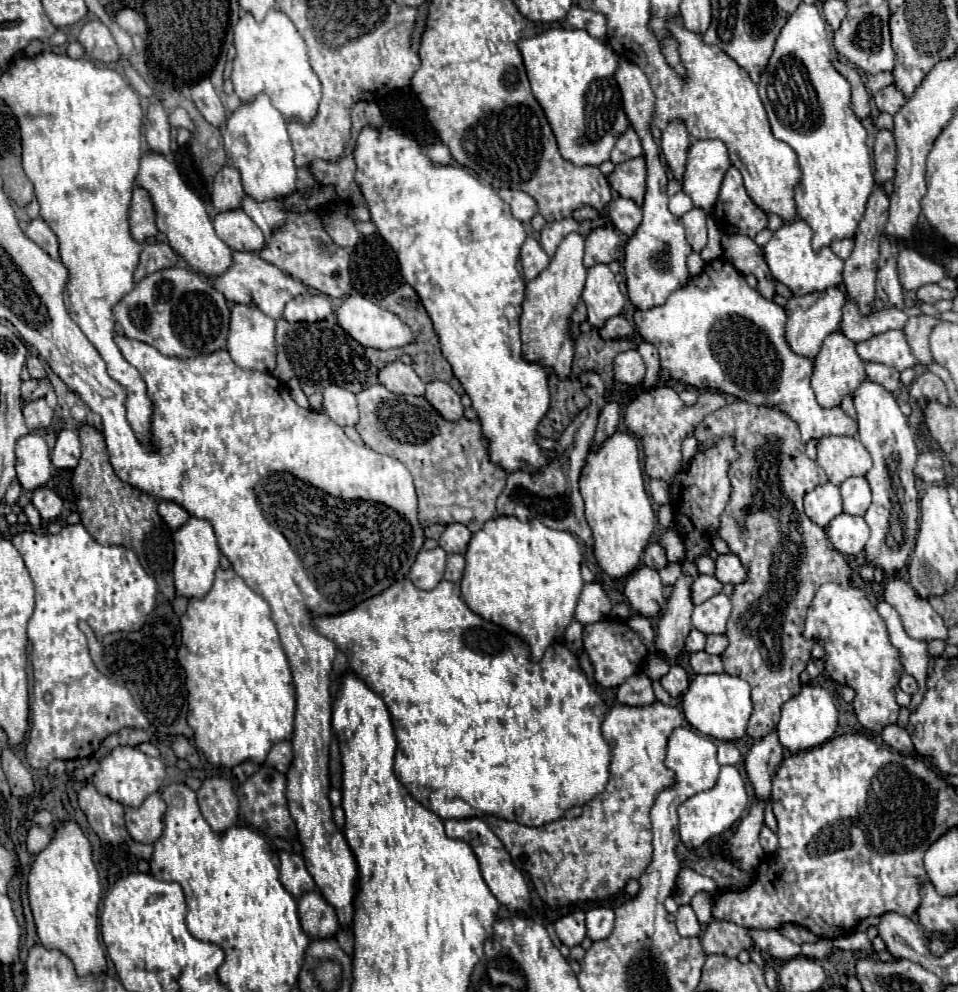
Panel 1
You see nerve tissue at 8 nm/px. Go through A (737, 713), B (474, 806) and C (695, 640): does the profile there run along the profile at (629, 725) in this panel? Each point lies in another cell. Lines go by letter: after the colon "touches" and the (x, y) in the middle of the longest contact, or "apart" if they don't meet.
A: touches (683, 715)
B: touches (611, 758)
C: apart

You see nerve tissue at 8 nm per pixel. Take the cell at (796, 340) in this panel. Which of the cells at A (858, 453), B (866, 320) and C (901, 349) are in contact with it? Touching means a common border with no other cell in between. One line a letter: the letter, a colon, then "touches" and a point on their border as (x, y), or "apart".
A: apart
B: touches (842, 313)
C: apart

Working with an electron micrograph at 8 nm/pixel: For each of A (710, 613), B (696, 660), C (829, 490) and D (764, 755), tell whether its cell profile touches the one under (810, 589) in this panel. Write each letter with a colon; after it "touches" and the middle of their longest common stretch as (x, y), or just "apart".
A: touches (730, 615)
B: touches (722, 664)
C: touches (805, 510)
D: touches (765, 735)

